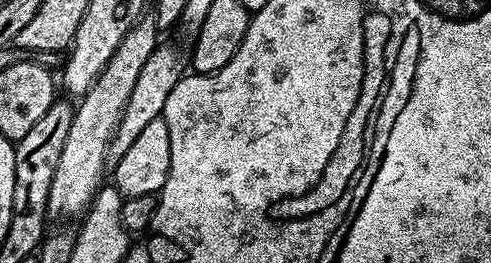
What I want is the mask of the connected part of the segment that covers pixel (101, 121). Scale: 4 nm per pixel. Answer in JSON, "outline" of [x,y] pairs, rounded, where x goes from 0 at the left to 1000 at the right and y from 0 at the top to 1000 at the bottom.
{"outline":[[[314,61],[285,65],[283,84],[255,133],[230,202],[230,224],[222,224],[214,270],[206,270],[189,331],[181,331],[181,346],[159,373],[149,468],[132,525],[132,563],[124,574],[116,654],[108,665],[108,711],[100,711],[96,821],[106,844],[145,848],[136,840],[151,825],[167,829],[185,791],[185,764],[214,688],[210,639],[222,627],[218,578],[246,468],[246,437],[255,437],[255,392],[263,392],[263,361],[287,285],[287,255],[295,255],[303,209],[312,209],[324,167],[328,141],[318,114]]]}

